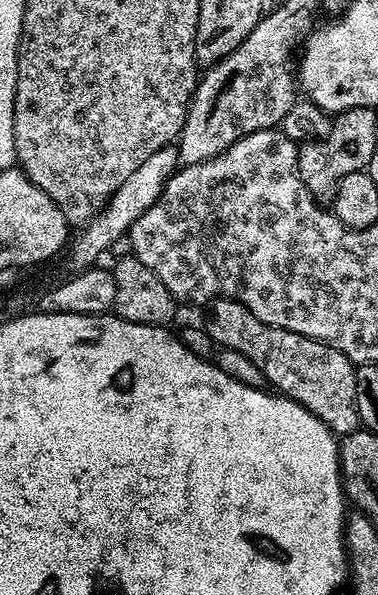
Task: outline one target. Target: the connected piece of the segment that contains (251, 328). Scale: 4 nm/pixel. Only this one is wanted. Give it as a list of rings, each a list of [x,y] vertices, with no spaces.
[[[216,297],[210,300],[208,307],[211,308],[207,311],[205,330],[212,344],[245,353],[245,357],[249,357],[249,361],[257,365],[260,376],[266,382],[268,379],[272,383],[270,386],[278,394],[302,405],[306,411],[313,413],[327,428],[334,431],[336,436],[352,435],[360,430],[359,414],[355,412],[356,364],[349,357],[345,357],[343,351],[301,333],[262,323],[236,299]]]

